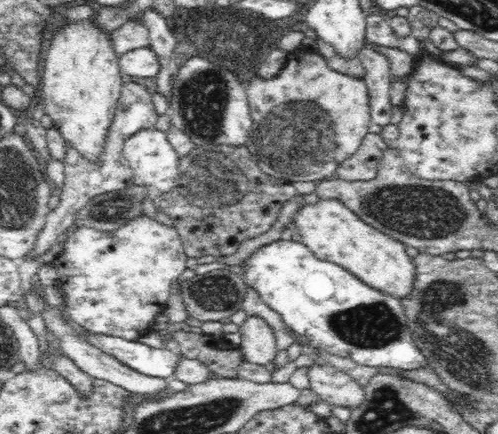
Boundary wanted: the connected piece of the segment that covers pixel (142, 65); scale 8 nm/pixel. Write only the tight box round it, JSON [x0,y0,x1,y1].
[119,46,159,78]

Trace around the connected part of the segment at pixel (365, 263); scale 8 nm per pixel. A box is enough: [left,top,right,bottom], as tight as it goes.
[294,199,416,299]

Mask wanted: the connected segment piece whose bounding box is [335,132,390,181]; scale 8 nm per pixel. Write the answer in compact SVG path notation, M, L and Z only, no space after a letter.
M366 133L354 156L342 162L342 172L338 174L338 170L336 170L335 178L344 181L373 180L377 174L374 174L372 170L376 170L376 166L379 166L378 160L382 158L382 154L384 155L388 148L390 147L379 134Z

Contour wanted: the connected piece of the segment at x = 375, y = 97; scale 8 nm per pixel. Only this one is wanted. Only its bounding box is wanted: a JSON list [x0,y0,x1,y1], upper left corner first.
[356,46,394,126]

